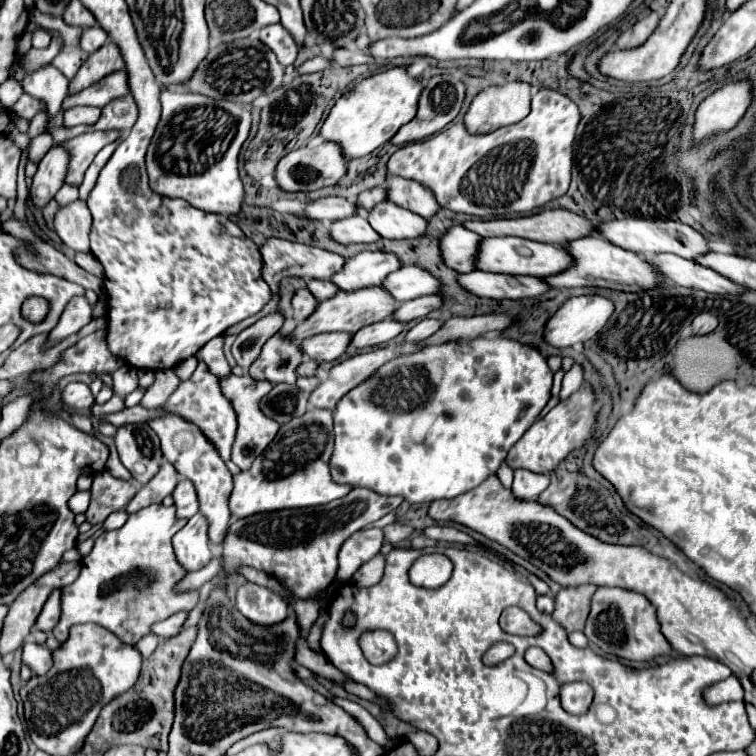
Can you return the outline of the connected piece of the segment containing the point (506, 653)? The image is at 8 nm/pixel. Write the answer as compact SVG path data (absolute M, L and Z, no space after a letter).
M495 643L485 655L483 655L483 663L493 667L493 665L499 665L503 663L505 659L511 657L511 645L509 643Z

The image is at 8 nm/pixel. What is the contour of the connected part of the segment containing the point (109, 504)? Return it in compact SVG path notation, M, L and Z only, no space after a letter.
M109 471L93 477L91 487L91 503L87 509L87 521L97 525L103 523L113 511L125 509L127 503L135 497L137 487L131 481L117 479Z

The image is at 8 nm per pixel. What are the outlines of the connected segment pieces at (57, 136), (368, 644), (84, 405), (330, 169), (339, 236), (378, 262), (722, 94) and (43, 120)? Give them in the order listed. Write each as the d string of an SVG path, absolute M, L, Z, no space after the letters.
M78 125L74 127L60 127L54 128L52 133L52 137L54 142L64 142L66 140L73 139L77 135L80 135L85 132L95 131L91 128L92 125Z
M381 629L365 631L359 639L359 645L361 645L363 655L367 657L367 661L373 663L373 665L387 663L397 653L397 645L395 645L393 635L389 631L381 631Z
M69 383L63 391L61 391L61 401L65 407L69 409L77 409L77 411L87 411L91 409L91 405L95 403L93 393L89 391L89 385L85 383Z
M323 141L317 147L301 147L285 155L275 171L277 183L283 191L317 191L323 187L333 187L347 175L347 157L343 155L341 147L331 141Z
M359 213L353 215L353 217L331 223L331 237L341 245L347 245L347 243L373 243L373 241L379 239L377 231Z
M361 251L351 257L345 267L333 275L333 283L337 283L343 291L355 291L361 287L381 285L385 277L401 267L401 259L395 253L387 251Z
M737 81L707 97L695 115L695 139L733 129L749 107L749 89L747 81Z
M45 112L38 113L35 117L30 120L30 125L28 129L28 135L30 139L33 139L40 135L41 133L48 130L48 122Z

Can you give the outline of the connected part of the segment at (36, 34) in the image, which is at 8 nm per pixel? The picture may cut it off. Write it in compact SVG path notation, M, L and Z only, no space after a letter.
M37 27L33 31L33 47L35 49L43 49L43 47L49 47L49 43L51 43L51 33L41 29L41 27Z

